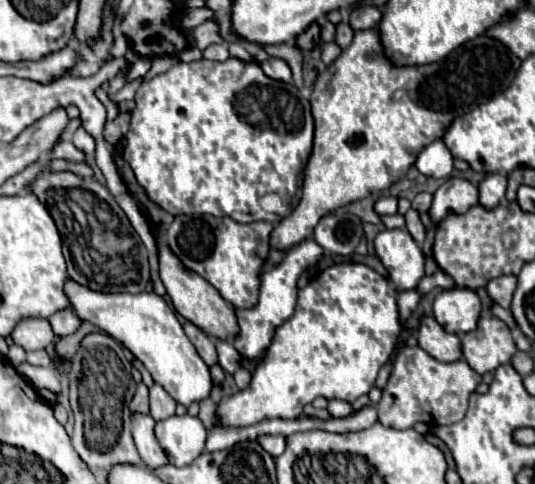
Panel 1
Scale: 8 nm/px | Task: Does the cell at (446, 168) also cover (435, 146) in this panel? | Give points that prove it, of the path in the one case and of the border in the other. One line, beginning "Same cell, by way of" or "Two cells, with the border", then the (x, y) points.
Same cell, by way of (438, 157)

